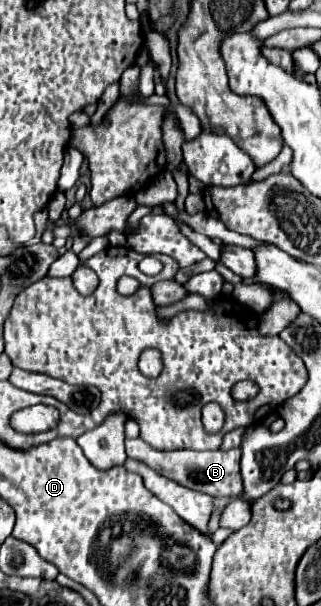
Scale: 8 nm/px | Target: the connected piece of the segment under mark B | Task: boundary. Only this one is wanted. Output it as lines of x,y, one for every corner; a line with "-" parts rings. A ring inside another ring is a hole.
141,438
125,439
125,450
128,458
135,458
145,462
149,468
159,472
161,476
167,476
191,490
205,492
213,498
221,496
237,496
239,490
243,488
243,478
239,472
239,448
221,452
197,452
197,450
171,450
171,452
161,452
151,448
147,442

